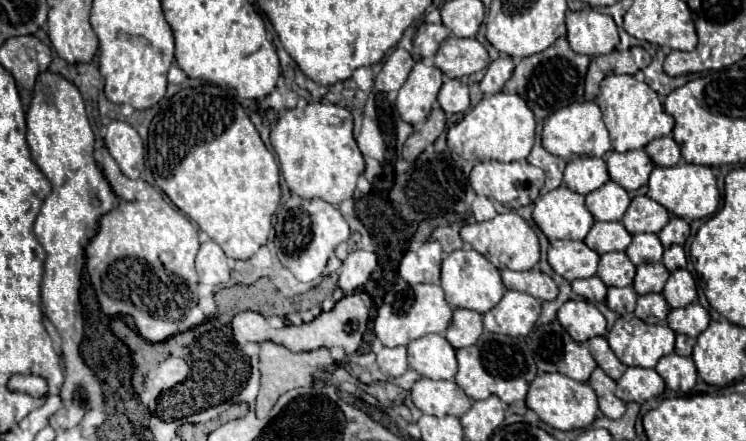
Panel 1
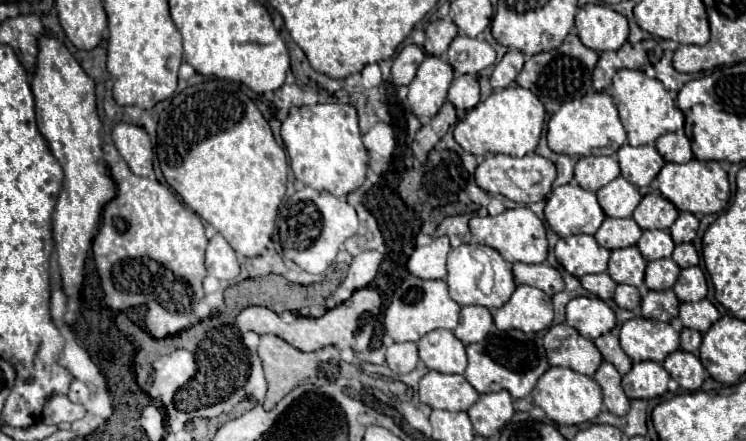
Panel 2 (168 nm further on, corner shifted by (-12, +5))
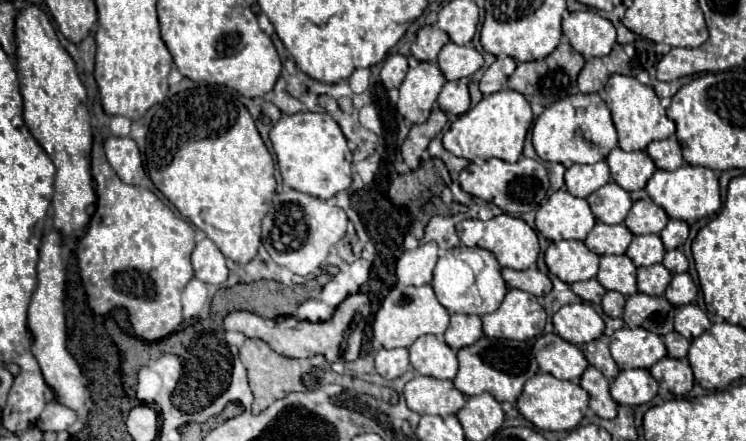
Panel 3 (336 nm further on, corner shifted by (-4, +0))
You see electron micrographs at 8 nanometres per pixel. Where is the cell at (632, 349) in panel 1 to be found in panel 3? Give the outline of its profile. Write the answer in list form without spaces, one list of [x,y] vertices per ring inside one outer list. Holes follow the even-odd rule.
[[[620,328],[610,338],[610,354],[616,364],[626,368],[650,368],[666,356],[666,346],[660,336],[644,328]]]

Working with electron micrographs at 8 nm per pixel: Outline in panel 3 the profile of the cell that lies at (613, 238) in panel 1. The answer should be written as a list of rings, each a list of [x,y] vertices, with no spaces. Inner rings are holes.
[[[596,222],[596,226],[592,228],[592,232],[584,242],[592,252],[604,256],[604,254],[624,254],[630,240],[632,232],[624,224],[610,226],[604,222]]]

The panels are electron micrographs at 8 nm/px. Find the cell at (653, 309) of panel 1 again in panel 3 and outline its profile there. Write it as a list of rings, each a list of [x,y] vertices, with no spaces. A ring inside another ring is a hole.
[[[636,292],[628,296],[622,320],[628,328],[644,328],[648,332],[666,336],[674,330],[674,306],[664,296],[648,296]]]

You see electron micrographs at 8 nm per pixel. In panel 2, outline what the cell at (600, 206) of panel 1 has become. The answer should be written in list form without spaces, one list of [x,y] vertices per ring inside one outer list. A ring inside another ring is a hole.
[[[616,177],[606,187],[596,191],[598,203],[608,217],[632,217],[638,207],[642,195],[636,185],[626,181],[624,177]]]

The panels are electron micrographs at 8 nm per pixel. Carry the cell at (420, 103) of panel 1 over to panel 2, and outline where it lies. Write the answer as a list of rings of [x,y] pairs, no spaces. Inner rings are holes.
[[[426,55],[418,67],[418,75],[408,85],[408,105],[416,117],[434,117],[446,101],[448,87],[452,83],[452,67],[448,61]]]

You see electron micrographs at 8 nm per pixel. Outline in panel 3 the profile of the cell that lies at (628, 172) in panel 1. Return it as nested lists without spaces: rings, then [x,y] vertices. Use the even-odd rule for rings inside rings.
[[[614,148],[608,158],[610,174],[618,186],[622,186],[626,192],[642,190],[648,182],[648,178],[654,174],[656,166],[652,158],[648,158],[648,152],[624,152],[620,148]]]

